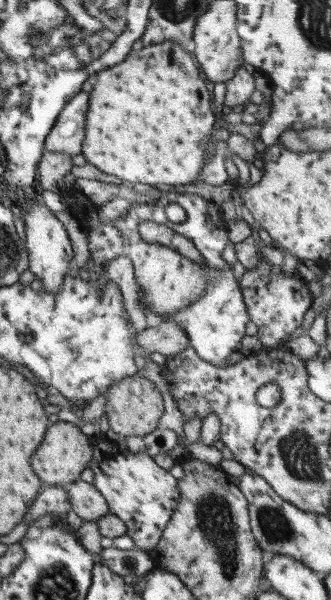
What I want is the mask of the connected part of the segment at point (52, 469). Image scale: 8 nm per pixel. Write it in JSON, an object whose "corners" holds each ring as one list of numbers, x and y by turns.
{"corners":[[57,421,50,423,46,428,42,441,36,447,34,455,30,457,30,465,34,473,38,475,41,486,64,486,78,479,80,472,86,469,88,461,92,459,90,438,82,434,80,430,70,422]]}

